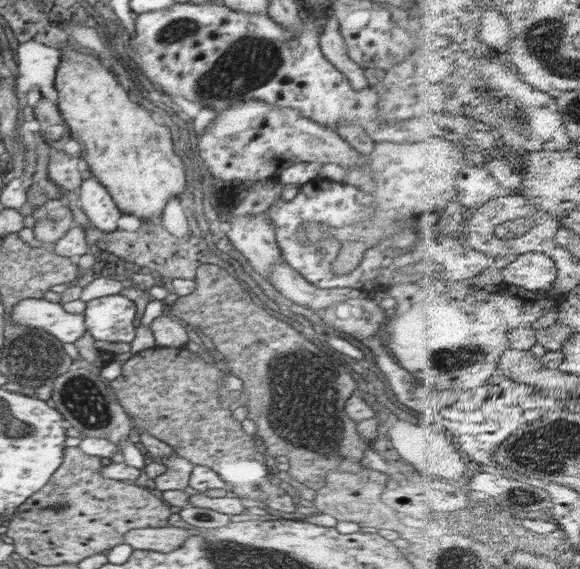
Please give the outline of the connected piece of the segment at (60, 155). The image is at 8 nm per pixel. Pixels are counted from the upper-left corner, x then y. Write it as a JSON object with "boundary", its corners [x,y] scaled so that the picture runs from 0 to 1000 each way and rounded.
{"boundary":[[[107,262],[91,265],[91,281],[83,288],[88,316],[105,332],[133,336],[141,322],[140,302],[145,295],[140,278],[126,278]]]}

